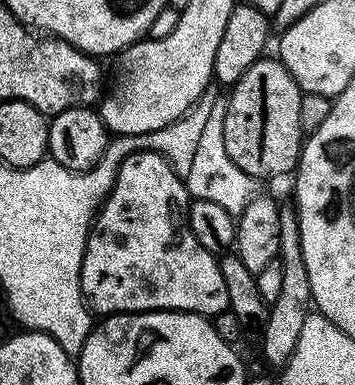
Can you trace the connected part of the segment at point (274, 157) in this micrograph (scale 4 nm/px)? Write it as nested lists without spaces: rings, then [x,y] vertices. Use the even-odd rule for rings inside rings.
[[[262,56],[252,63],[237,83],[229,91],[227,118],[224,120],[224,147],[228,156],[244,172],[257,180],[274,178],[277,174],[289,175],[298,165],[298,158],[302,154],[304,135],[300,128],[300,100],[302,91],[296,80],[288,72],[288,68],[277,57]]]

